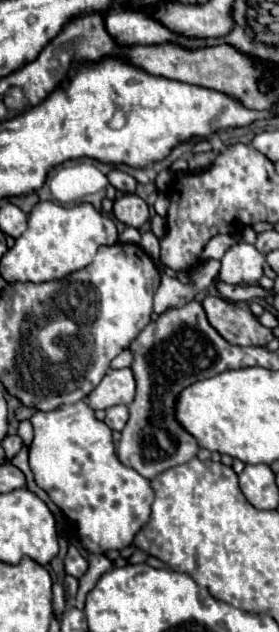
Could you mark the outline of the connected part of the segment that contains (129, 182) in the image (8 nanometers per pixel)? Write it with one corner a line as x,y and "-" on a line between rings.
112,169
112,171
108,173
108,181
110,181
118,191
122,191
122,193
134,193
134,191
136,191
136,185
138,185
134,177
130,177
128,173
118,171
118,169

